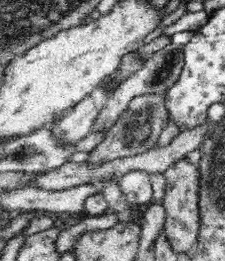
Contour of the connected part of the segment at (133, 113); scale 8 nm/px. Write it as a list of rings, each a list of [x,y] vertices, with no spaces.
[[[152,93],[152,95],[134,97],[134,100],[130,101],[127,108],[120,114],[116,123],[105,133],[103,140],[92,149],[86,163],[101,163],[102,165],[114,159],[140,155],[156,147],[158,137],[168,123],[168,108],[164,106],[166,99],[167,93],[162,93],[162,95]]]

